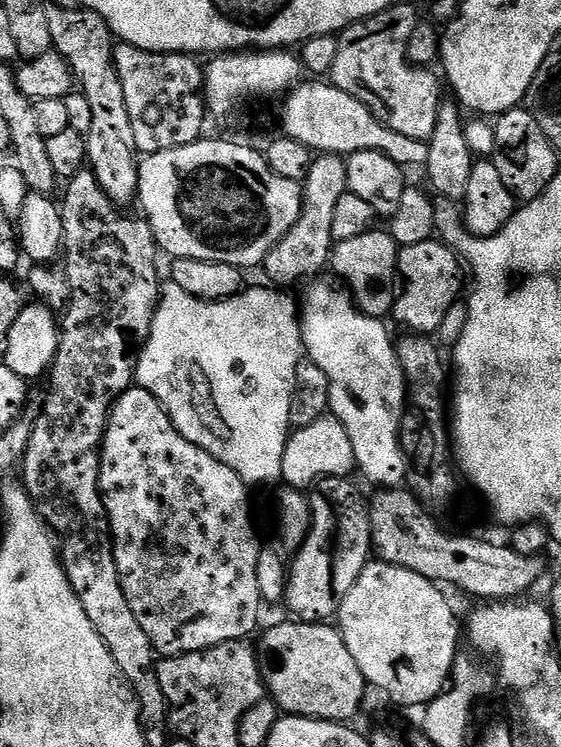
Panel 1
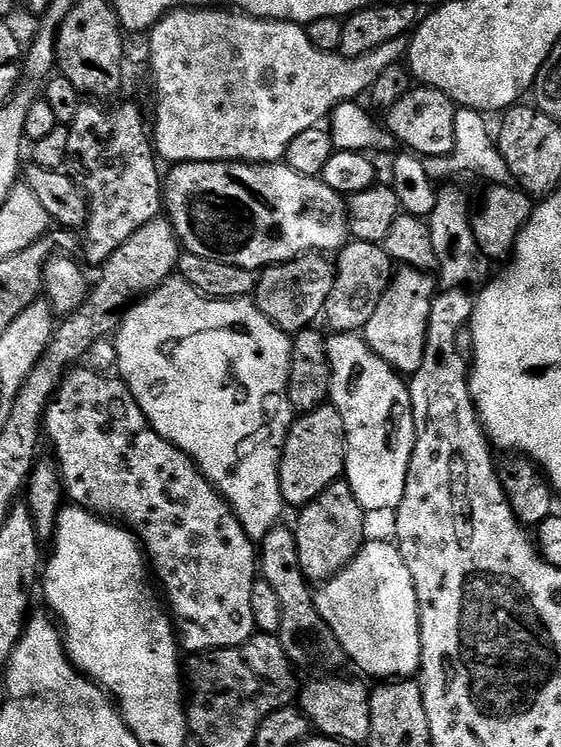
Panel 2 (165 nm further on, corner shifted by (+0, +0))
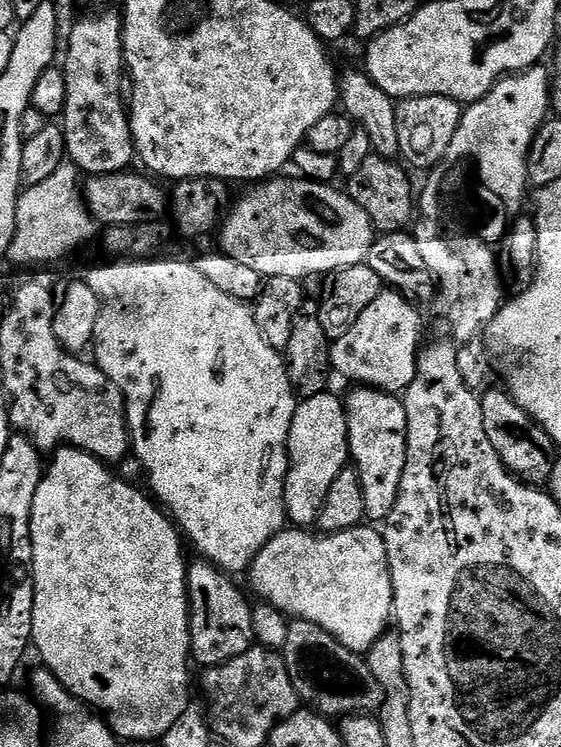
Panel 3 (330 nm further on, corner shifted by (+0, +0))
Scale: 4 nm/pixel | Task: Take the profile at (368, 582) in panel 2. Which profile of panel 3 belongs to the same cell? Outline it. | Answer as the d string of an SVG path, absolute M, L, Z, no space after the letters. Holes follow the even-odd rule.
M292 526L279 532L254 558L250 569L252 588L265 604L273 604L289 618L314 622L322 626L335 640L342 642L357 654L366 654L378 642L384 632L389 631L394 620L392 603L394 590L390 578L390 566L386 558L384 537L372 526L361 526L331 534L317 534L312 530L301 530Z

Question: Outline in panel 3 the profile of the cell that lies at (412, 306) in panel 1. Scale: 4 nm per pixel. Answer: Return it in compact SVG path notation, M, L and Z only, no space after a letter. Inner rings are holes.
M385 290L362 310L362 315L342 338L331 341L331 371L345 376L356 386L377 388L383 392L402 394L416 377L416 357L422 347L420 335L424 332L424 320L415 303L403 292Z

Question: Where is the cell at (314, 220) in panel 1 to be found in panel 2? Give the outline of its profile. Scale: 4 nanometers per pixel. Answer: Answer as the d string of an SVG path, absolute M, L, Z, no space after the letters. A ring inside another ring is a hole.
M309 254L288 260L285 264L277 264L265 268L259 273L254 302L262 310L274 326L283 332L295 334L304 328L311 328L324 315L326 298L330 298L330 290L334 286L336 269L333 261L324 254Z

